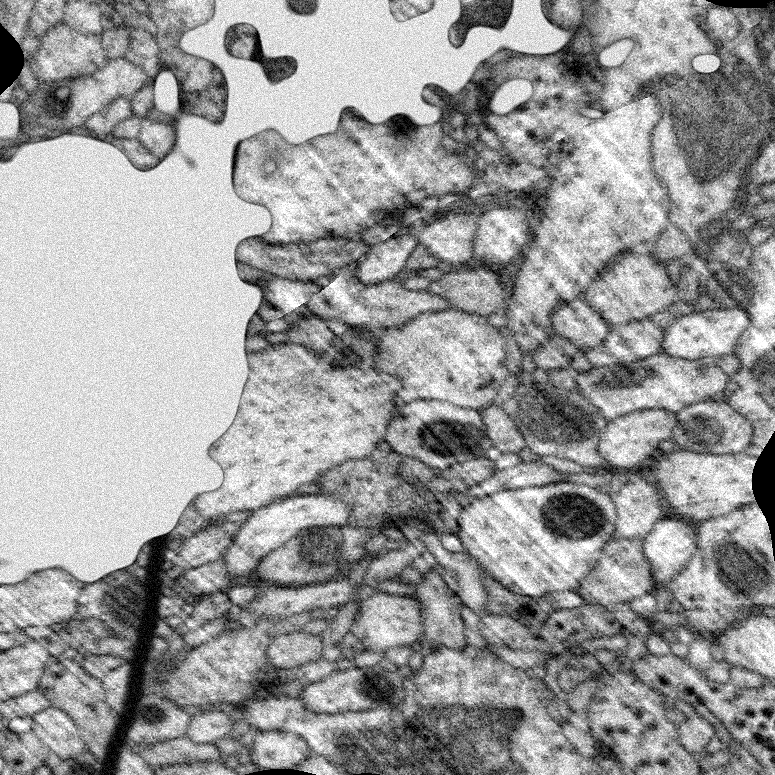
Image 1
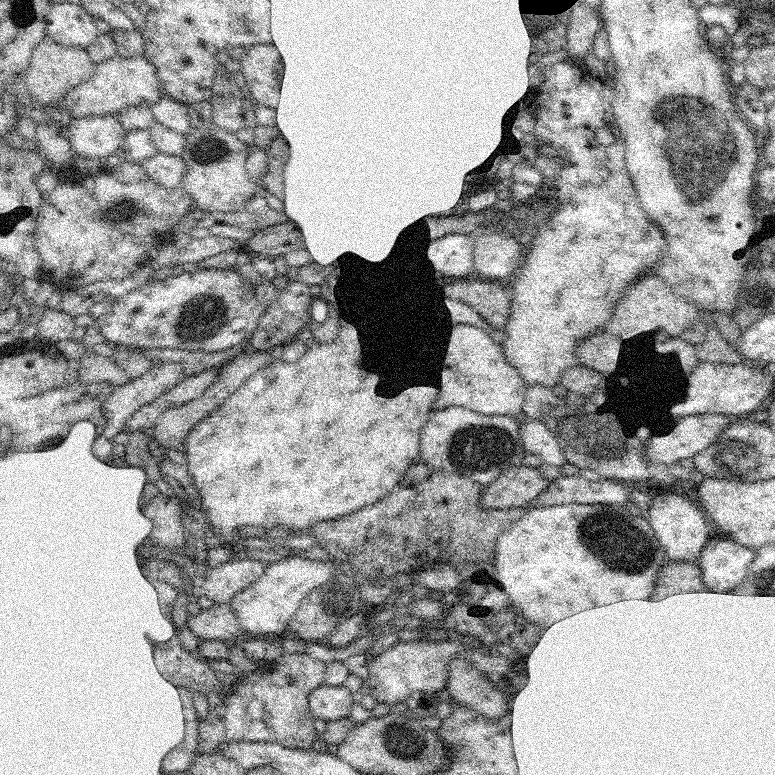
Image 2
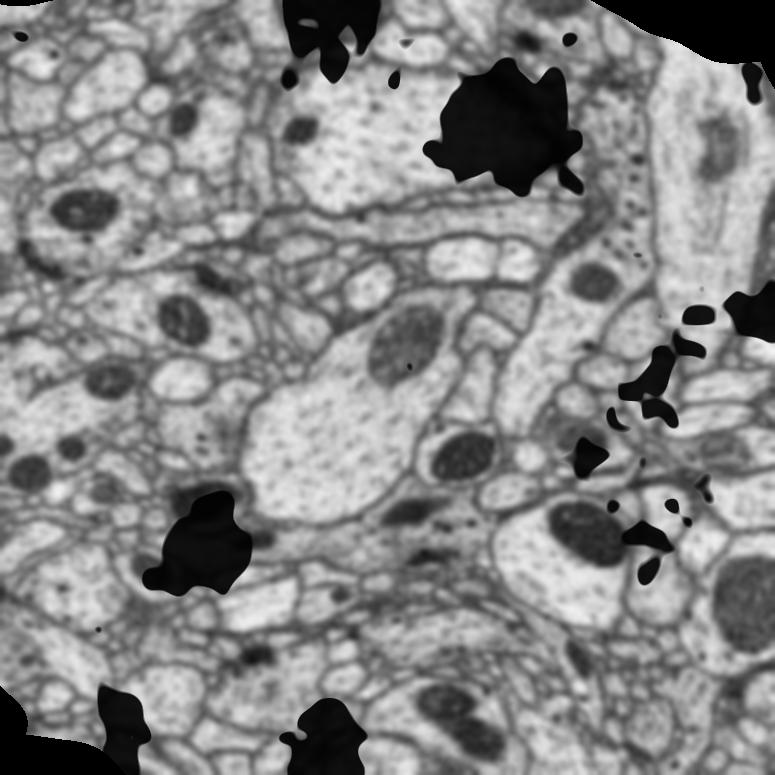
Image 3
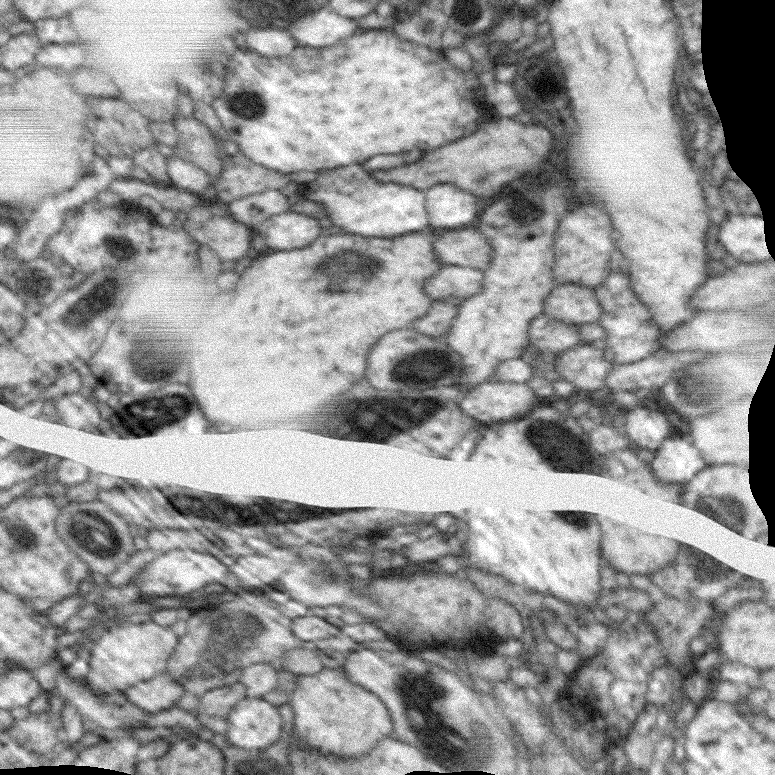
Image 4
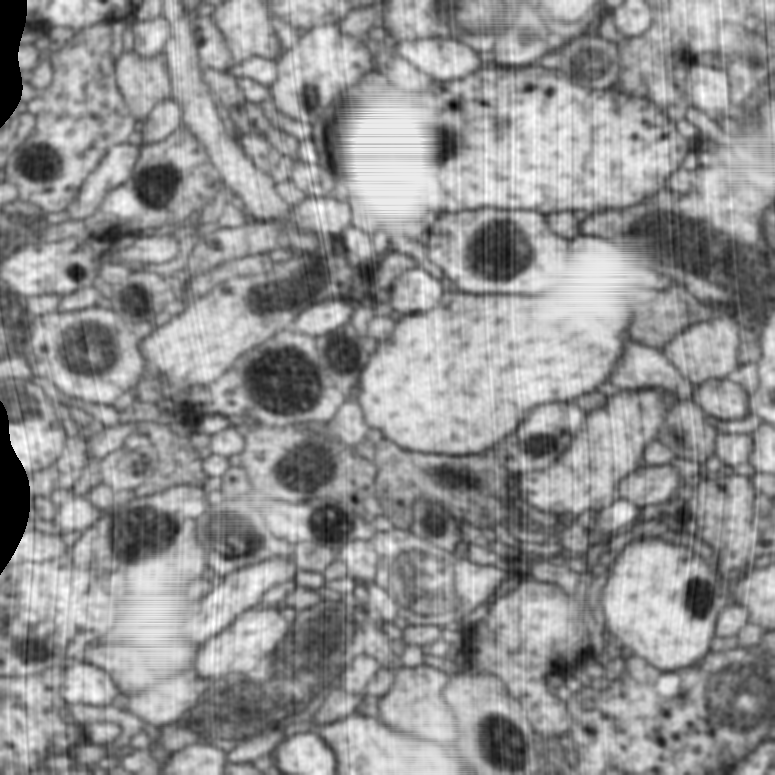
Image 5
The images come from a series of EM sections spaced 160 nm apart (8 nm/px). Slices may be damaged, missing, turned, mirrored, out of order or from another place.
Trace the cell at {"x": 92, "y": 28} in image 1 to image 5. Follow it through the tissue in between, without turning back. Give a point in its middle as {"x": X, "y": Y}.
{"x": 150, "y": 39}

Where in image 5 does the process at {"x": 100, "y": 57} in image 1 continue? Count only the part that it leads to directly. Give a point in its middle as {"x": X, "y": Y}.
{"x": 144, "y": 84}

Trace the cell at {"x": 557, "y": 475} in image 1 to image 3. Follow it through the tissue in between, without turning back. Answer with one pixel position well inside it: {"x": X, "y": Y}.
{"x": 595, "y": 484}

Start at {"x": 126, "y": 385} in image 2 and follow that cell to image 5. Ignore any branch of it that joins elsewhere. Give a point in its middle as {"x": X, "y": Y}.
{"x": 318, "y": 321}

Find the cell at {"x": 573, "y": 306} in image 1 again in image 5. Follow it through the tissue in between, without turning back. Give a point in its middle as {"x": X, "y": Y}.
{"x": 729, "y": 401}

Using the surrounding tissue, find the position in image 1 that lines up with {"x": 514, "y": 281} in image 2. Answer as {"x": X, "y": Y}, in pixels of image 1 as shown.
{"x": 514, "y": 270}

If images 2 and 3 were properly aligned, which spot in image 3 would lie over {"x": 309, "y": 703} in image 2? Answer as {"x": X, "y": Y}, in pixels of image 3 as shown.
{"x": 308, "y": 691}

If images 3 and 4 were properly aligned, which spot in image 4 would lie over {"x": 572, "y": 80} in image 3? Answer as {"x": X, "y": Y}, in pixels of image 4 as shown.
{"x": 476, "y": 19}

